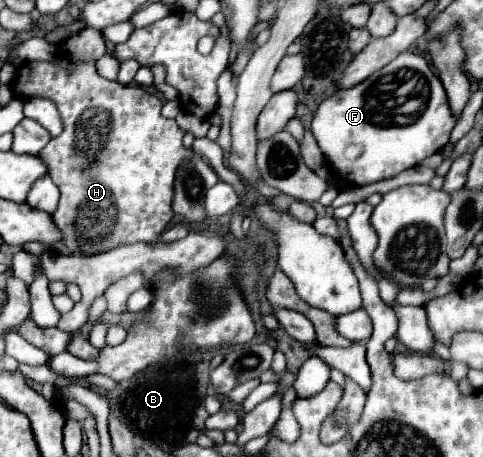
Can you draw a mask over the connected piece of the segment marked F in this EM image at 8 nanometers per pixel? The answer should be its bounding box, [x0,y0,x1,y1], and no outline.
[312,52,456,186]

